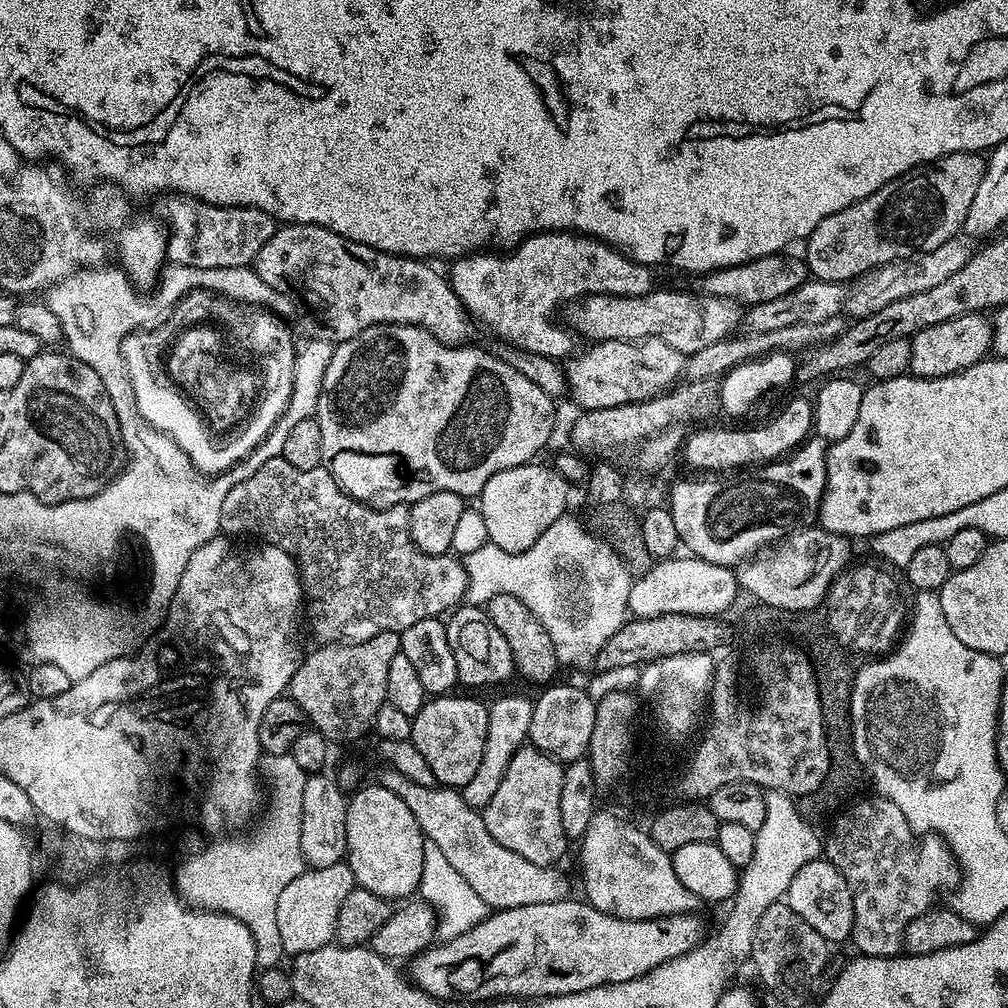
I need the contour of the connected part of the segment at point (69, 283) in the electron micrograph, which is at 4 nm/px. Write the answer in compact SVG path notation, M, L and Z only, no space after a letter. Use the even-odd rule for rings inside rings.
M169 263L167 267L163 269L160 273L159 281L155 288L151 289L150 294L145 294L143 291L137 289L136 285L129 280L127 274L124 272L123 268L119 266L113 266L113 268L104 268L105 266L89 266L80 269L78 272L71 272L66 278L62 278L57 284L53 284L51 288L47 289L46 292L46 303L50 306L50 310L54 310L54 314L60 322L60 327L65 333L69 332L68 345L66 345L67 351L73 356L77 356L82 362L86 362L86 366L90 366L94 370L94 374L105 378L111 378L111 376L120 376L120 378L127 377L128 367L124 361L124 340L134 331L147 329L149 326L155 326L165 319L164 316L173 307L174 309L179 305L180 300L188 292L193 290L207 290L210 292L217 293L224 297L226 300L233 302L240 302L240 299L245 296L252 304L260 304L256 306L263 306L269 312L275 312L277 316L281 318L288 318L295 308L298 308L297 301L293 297L287 296L286 294L278 294L278 290L274 290L274 286L266 286L266 282L262 282L262 278L258 278L255 267L249 266L243 268L242 266L222 266L221 268L195 268L194 266L182 266L181 264Z

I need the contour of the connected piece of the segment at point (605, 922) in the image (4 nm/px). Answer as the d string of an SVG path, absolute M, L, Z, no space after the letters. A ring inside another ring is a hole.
M565 898L558 902L538 902L534 906L514 906L493 911L483 923L454 940L437 943L411 961L411 979L416 987L441 1002L455 996L495 1002L501 998L524 996L565 996L594 986L630 982L682 954L692 952L706 936L699 915L683 912L657 920L628 921L598 910L583 899Z

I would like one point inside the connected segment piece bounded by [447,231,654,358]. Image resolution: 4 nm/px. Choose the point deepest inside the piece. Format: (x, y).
(515, 295)

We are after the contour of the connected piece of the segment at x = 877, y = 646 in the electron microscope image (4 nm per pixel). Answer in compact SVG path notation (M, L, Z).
M860 564L857 568L849 566L828 587L826 609L828 628L832 631L829 633L840 641L842 647L861 657L864 655L864 658L880 658L893 651L906 624L906 608L904 612L900 588L891 576L893 573L888 572L872 564Z

